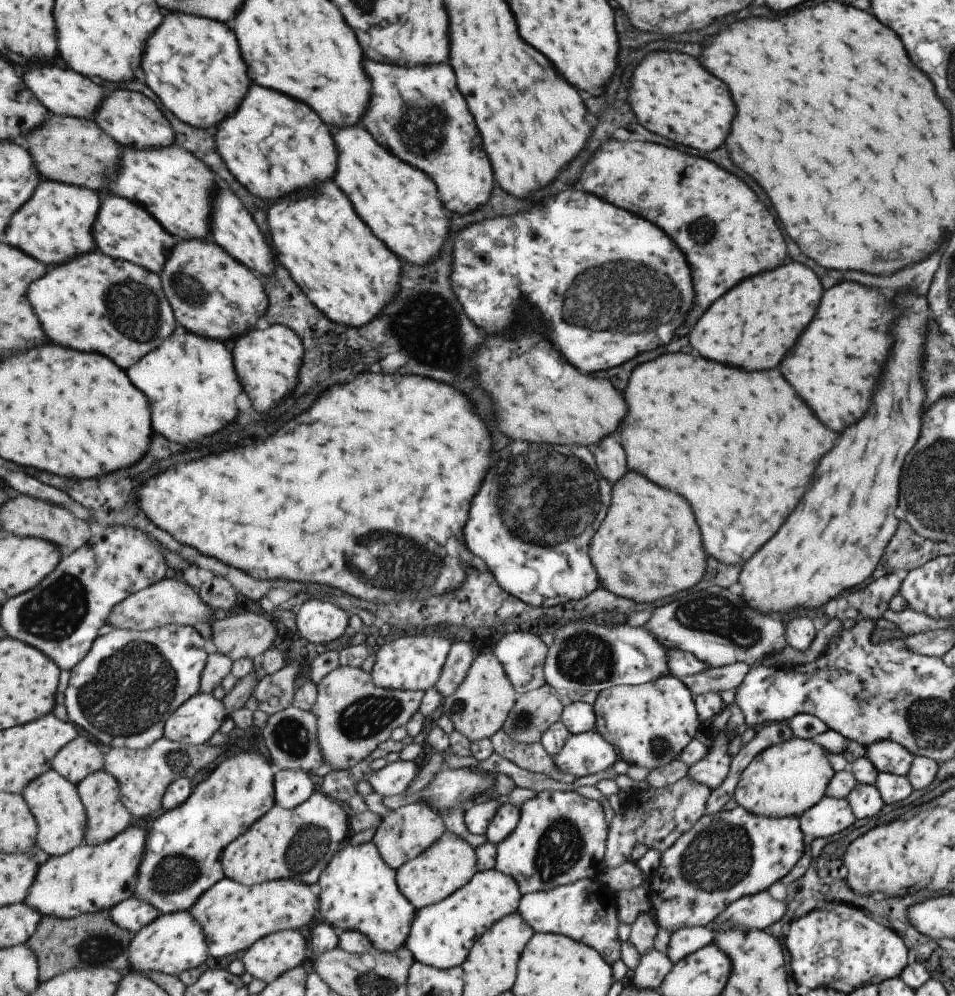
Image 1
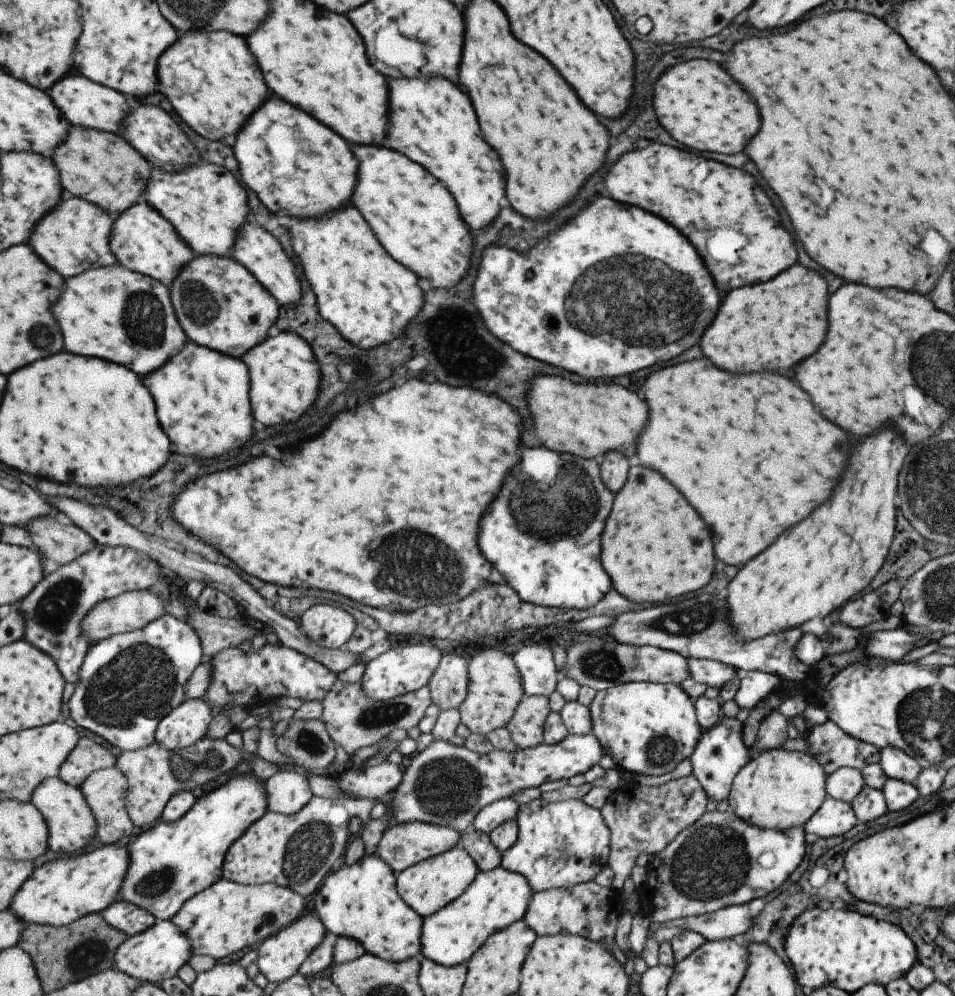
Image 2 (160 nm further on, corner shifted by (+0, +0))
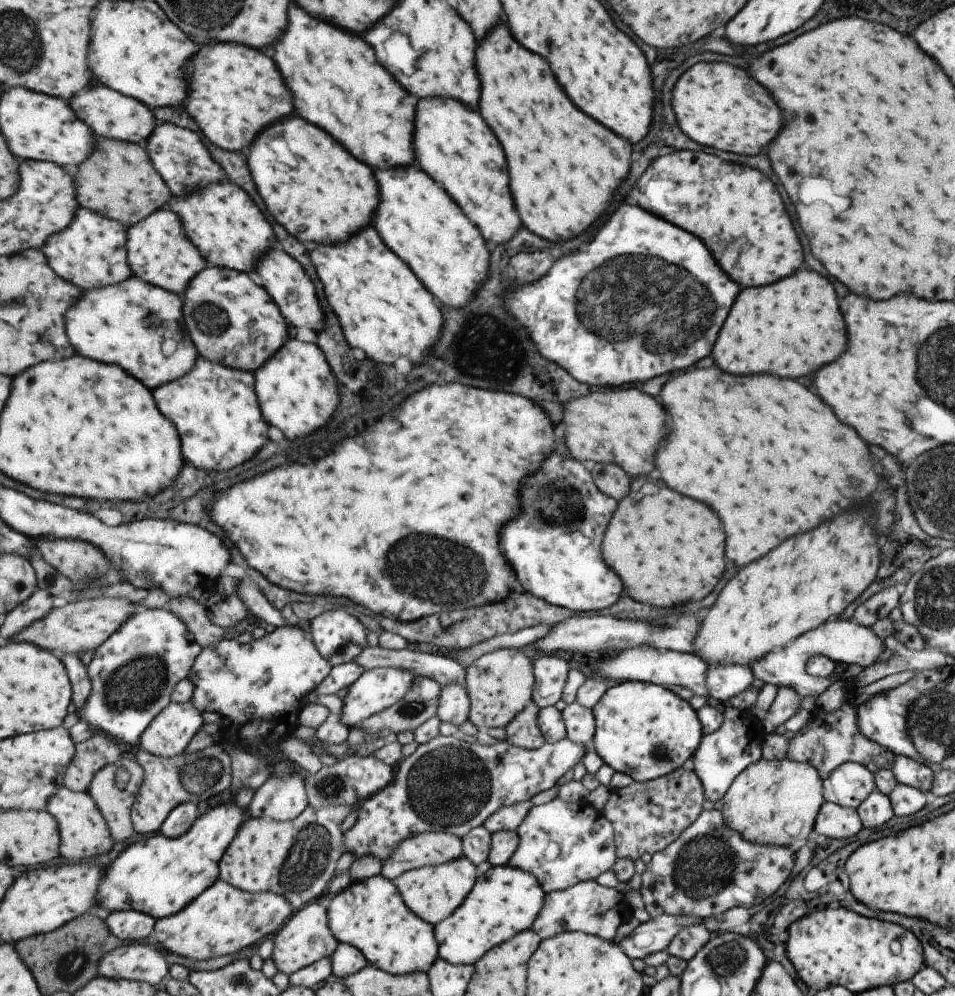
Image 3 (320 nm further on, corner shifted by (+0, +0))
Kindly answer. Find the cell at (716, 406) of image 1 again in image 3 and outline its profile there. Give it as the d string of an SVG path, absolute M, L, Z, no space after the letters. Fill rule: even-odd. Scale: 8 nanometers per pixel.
M705 368L705 370L689 370L683 372L675 378L671 378L659 394L659 400L663 404L663 408L667 410L667 414L671 416L671 434L665 440L665 444L659 448L657 456L655 456L655 468L661 474L661 480L665 482L665 486L669 486L675 492L681 492L685 496L691 496L695 500L701 500L705 504L709 504L719 520L723 522L723 532L727 536L725 540L725 556L735 562L735 564L749 564L757 558L761 558L765 552L769 552L773 546L781 544L785 538L795 536L799 532L807 532L813 530L815 526L819 526L821 522L837 516L839 512L847 512L849 508L871 500L871 508L873 508L873 524L879 530L879 534L889 534L891 526L893 526L893 510L895 510L895 498L893 498L893 490L877 476L877 472L873 470L871 458L869 458L869 450L865 446L865 442L853 432L853 428L841 424L835 414L813 394L809 392L803 384L799 384L797 380L781 380L769 374L757 374L757 376L731 376L721 372L719 368ZM853 476L859 480L859 484L855 488L847 486L847 478Z

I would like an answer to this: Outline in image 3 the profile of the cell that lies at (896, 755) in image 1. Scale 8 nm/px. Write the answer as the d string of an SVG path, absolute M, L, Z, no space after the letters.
M894 755L890 769L897 783L916 788L924 793L929 792L934 772L928 766L901 755Z

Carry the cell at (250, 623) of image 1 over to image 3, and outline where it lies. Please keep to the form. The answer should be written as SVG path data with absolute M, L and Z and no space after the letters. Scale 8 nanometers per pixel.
M177 597L170 600L168 609L185 621L203 649L215 647L223 640L224 628L217 626L209 618L206 606L199 604L197 600L191 597Z

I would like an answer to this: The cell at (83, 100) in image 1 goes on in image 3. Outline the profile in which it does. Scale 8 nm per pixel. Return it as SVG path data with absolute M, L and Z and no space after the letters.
M107 86L90 88L86 93L77 95L77 98L74 98L70 103L79 118L93 129L98 138L117 139L146 145L159 124L155 111L149 108L149 105L132 96L123 96L121 92L107 88Z

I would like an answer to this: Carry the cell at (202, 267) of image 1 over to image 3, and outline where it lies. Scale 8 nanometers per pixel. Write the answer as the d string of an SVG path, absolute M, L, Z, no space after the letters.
M208 266L189 283L182 298L186 327L201 356L210 361L255 374L291 340L280 305L249 273Z

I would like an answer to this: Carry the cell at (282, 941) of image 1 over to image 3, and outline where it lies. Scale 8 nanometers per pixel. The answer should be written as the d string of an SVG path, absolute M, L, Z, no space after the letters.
M319 900L305 905L301 910L296 911L291 919L287 920L276 935L271 957L277 970L291 976L318 960L331 959L340 943L330 927L328 908Z

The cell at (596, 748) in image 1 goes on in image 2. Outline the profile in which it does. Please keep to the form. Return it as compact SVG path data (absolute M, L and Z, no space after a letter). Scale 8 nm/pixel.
M591 732L568 734L559 743L548 745L541 742L535 747L517 747L511 752L494 748L487 754L473 752L465 744L434 740L411 758L410 765L404 770L403 783L388 799L392 807L391 826L421 821L464 833L474 824L479 812L495 801L509 799L543 782L567 780L575 774L583 774L602 756L602 748Z

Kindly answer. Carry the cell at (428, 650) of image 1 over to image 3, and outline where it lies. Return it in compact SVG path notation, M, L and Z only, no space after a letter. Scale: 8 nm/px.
M375 667L367 669L347 689L343 698L343 707L340 714L340 722L348 729L359 727L373 715L383 712L386 708L403 700L410 688L416 684L419 677L414 672L395 667Z

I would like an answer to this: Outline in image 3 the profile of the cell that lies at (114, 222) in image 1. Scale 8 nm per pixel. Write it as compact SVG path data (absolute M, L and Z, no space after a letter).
M169 208L159 209L128 228L128 261L135 276L180 296L186 294L189 283L208 267L208 260L186 233L184 220Z

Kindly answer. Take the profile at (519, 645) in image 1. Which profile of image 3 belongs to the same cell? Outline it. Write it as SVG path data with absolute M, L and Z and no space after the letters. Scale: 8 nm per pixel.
M543 655L533 659L532 671L535 682L531 702L539 708L553 706L562 695L569 669L564 660L553 655Z

